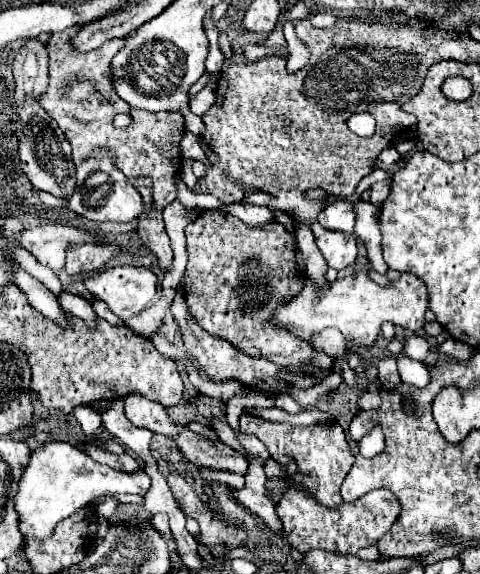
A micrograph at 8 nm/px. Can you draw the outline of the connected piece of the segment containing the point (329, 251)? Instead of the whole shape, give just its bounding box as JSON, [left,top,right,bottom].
[312,223,356,269]

